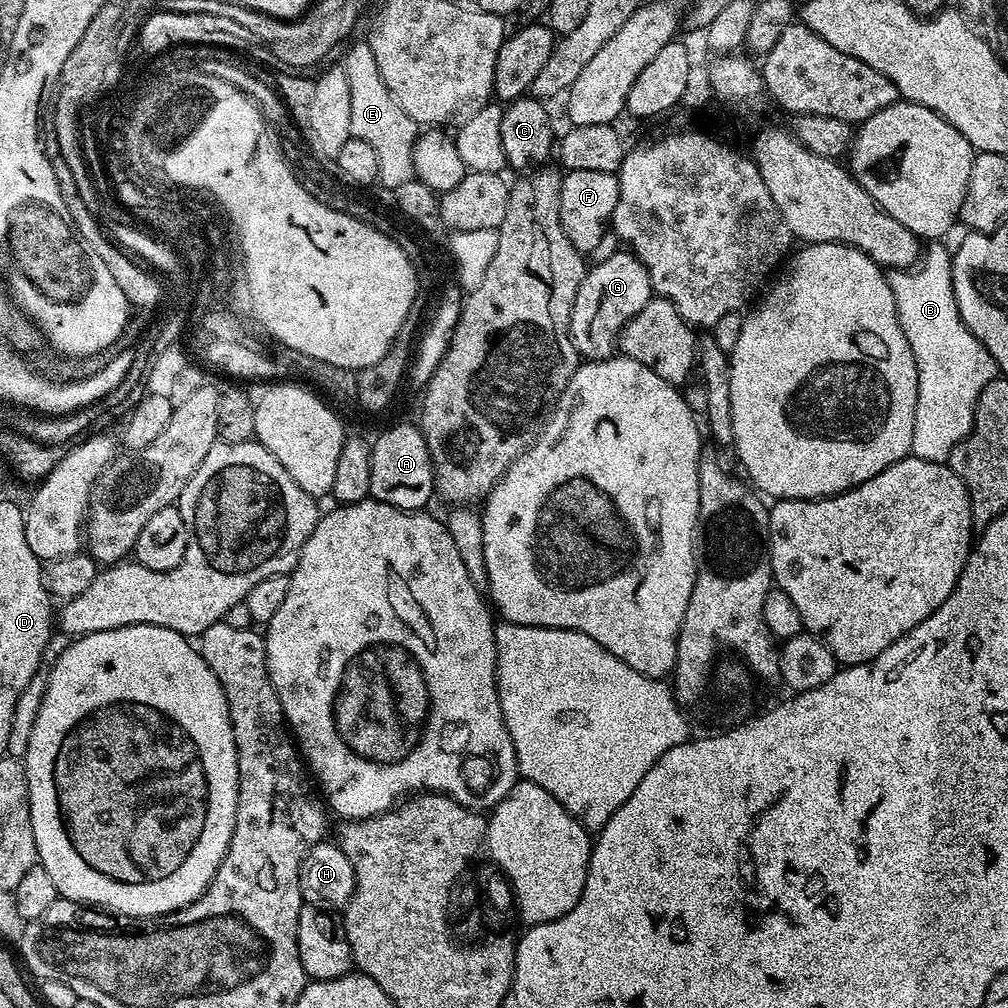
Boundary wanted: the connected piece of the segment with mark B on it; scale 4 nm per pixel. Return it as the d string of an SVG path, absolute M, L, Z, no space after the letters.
M944 242L925 243L915 264L905 269L891 269L887 277L890 294L894 294L898 322L902 326L902 334L906 334L906 342L910 342L910 350L914 354L918 370L918 402L914 410L911 455L926 462L943 464L954 450L954 446L970 434L978 398L984 387L997 379L998 369L990 350L986 350L986 346L982 346L982 342L978 342L978 338L970 334L966 322L962 322L958 314L952 285L952 252Z

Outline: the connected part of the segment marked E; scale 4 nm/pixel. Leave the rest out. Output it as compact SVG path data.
M367 42L352 44L342 60L346 70L346 79L350 82L350 130L353 136L362 138L374 149L378 157L377 181L388 190L393 190L400 183L413 179L412 146L418 137L418 125L398 106L390 94L382 74L378 74L378 64L374 62L374 52Z

